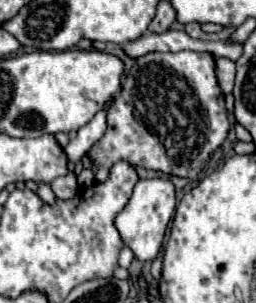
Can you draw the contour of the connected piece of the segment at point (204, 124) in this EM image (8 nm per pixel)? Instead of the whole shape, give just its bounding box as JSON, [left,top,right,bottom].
[89,52,231,180]

